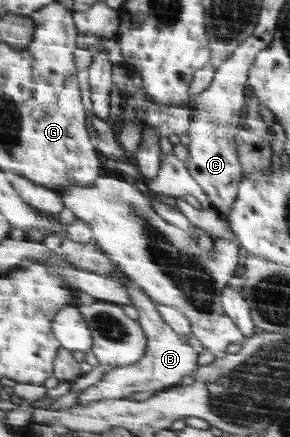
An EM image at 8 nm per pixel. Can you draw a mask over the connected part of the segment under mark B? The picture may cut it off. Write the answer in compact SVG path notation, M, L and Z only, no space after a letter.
M135 282L122 284L130 293L131 305L139 312L138 322L147 337L147 347L144 356L137 363L130 366L114 366L113 369L103 374L97 383L79 392L77 404L85 405L99 400L115 400L131 396L139 391L159 392L177 385L183 377L194 375L197 369L199 353L181 340L163 320L157 311L156 301L151 299Z

